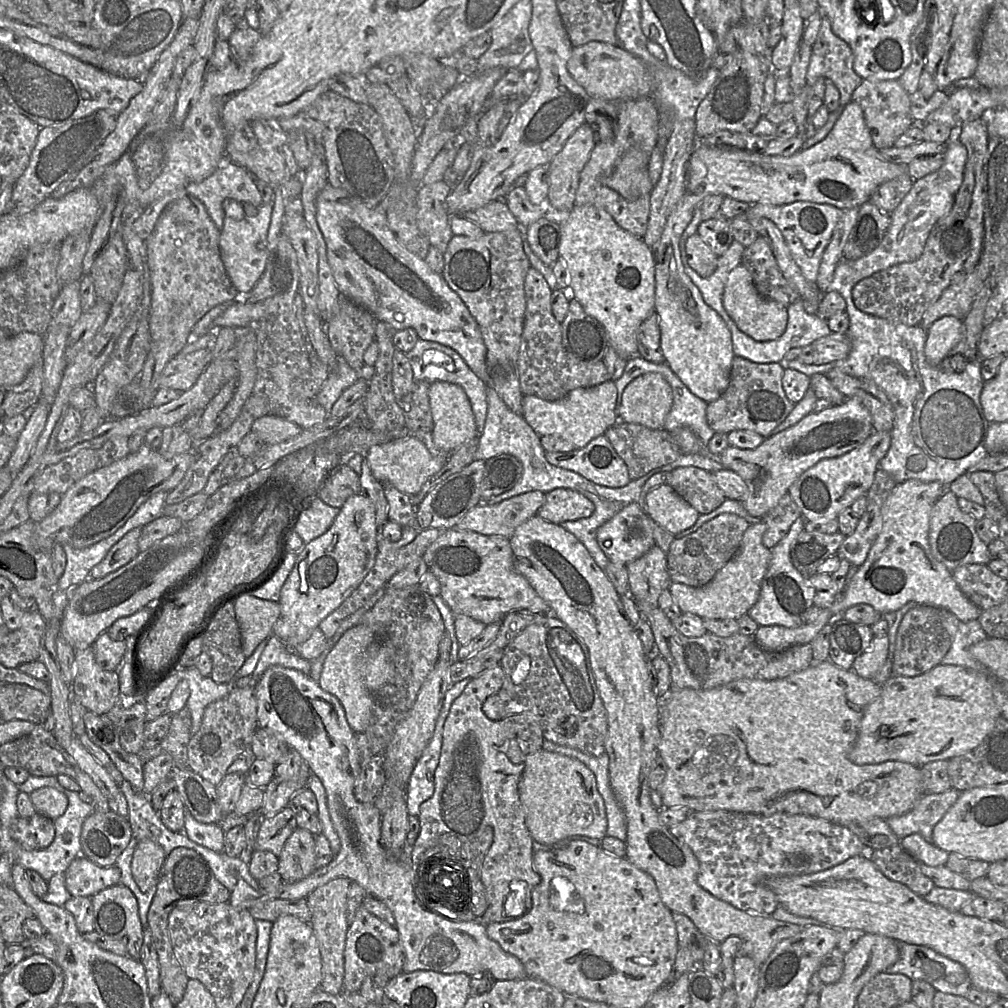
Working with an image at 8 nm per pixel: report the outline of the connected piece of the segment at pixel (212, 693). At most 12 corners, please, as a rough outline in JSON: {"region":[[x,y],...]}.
{"region":[[196,667],[177,670],[190,695],[186,709],[195,734],[207,706],[225,698],[230,684]]}

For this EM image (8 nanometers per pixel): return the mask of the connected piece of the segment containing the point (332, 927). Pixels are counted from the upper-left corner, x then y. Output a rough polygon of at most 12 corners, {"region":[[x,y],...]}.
{"region":[[339,877],[306,901],[322,960],[320,990],[340,995],[351,880]]}

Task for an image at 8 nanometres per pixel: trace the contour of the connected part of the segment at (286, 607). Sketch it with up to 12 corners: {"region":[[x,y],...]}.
{"region":[[349,497],[278,601],[291,650],[374,566],[374,502]]}

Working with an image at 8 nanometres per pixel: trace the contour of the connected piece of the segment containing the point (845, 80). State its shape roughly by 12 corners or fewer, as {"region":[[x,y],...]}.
{"region":[[824,16],[806,84],[830,80],[844,107],[863,81],[851,47]]}

